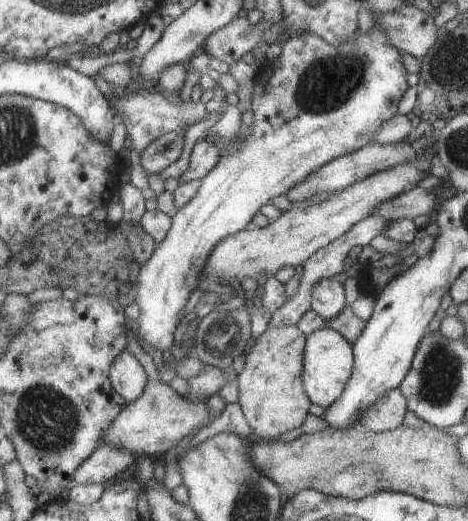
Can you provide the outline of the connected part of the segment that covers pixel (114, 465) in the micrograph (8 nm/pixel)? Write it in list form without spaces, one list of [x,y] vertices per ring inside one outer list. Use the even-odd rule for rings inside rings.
[[[105,443],[99,444],[93,453],[75,469],[75,473],[71,477],[71,485],[107,484],[117,473],[121,473],[125,467],[137,459],[137,456],[125,449],[117,449],[117,447],[105,445]]]

